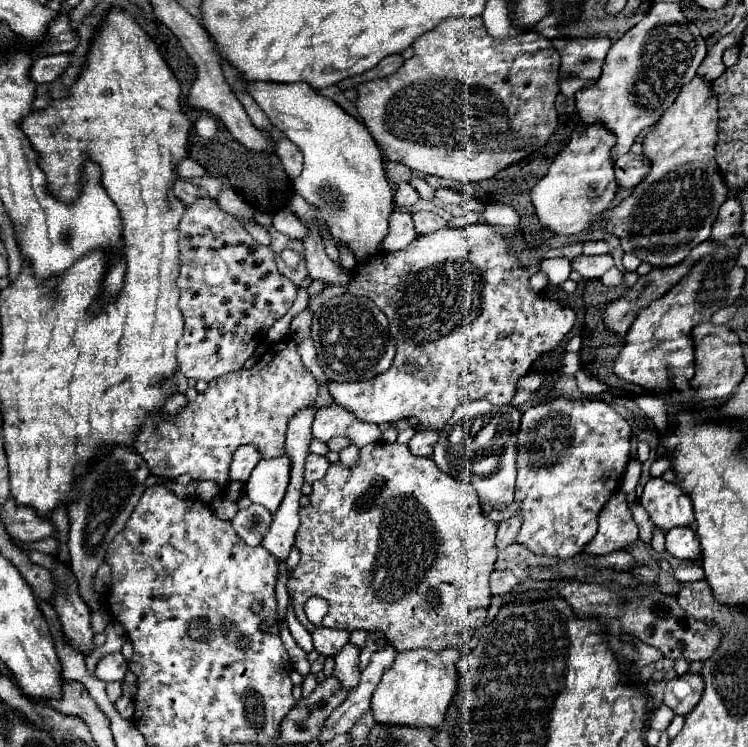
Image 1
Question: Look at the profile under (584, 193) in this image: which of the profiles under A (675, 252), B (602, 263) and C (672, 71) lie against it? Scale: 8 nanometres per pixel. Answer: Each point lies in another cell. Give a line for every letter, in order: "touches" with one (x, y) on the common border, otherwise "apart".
A: touches (602, 213)
B: apart
C: touches (605, 129)

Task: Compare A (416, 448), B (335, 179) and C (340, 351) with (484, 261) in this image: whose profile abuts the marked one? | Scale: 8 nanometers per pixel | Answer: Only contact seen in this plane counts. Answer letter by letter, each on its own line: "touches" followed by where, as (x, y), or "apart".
A: touches (433, 429)
B: touches (370, 257)
C: touches (389, 331)

